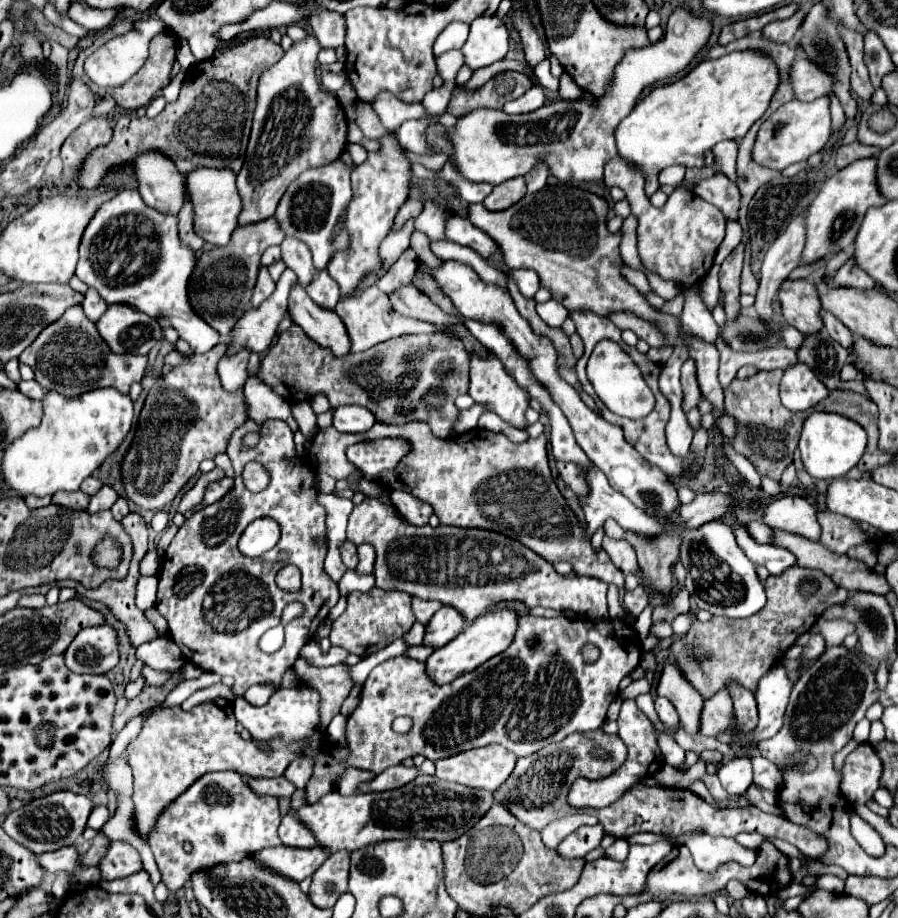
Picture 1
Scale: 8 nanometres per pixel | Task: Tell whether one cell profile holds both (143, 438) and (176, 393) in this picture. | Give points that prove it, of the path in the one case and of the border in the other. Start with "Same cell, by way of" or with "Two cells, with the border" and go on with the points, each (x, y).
Same cell, by way of (161, 417)

